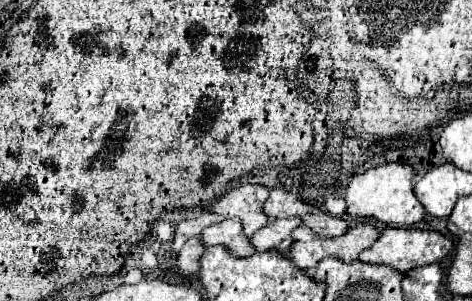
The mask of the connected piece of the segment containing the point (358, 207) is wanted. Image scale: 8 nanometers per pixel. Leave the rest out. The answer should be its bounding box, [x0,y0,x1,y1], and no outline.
[345,163,425,227]

